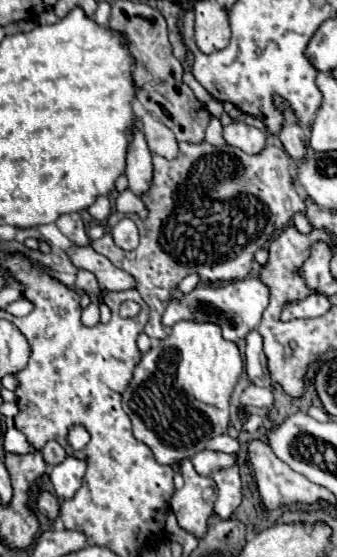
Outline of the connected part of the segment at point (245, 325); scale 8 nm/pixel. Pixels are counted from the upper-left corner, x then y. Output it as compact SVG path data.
M245 278L245 280L235 280L223 286L213 286L213 284L199 284L195 286L189 294L179 292L173 288L169 306L165 308L163 314L163 326L171 328L173 324L181 320L197 320L197 322L211 322L221 326L221 332L225 340L239 342L243 340L251 330L255 330L261 322L261 314L269 304L269 288L259 280L259 278Z

